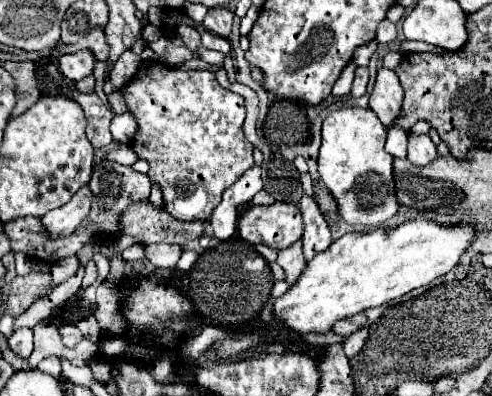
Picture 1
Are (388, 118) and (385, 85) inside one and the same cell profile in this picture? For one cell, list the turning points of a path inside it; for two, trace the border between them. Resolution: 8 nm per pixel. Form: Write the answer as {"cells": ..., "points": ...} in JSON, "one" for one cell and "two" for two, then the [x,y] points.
{"cells":"one","points":[[387,115]]}

